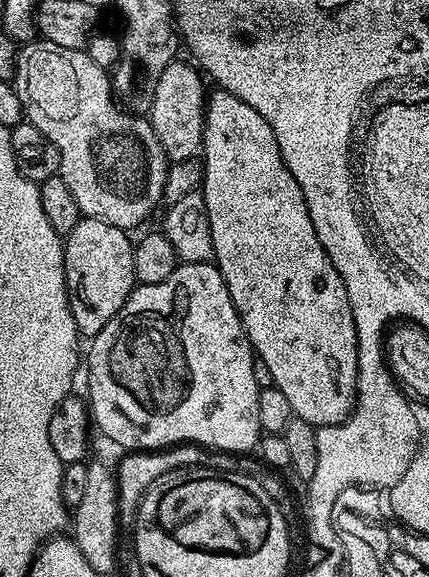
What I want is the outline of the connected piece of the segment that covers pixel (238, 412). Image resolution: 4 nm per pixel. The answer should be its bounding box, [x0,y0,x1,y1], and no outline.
[84,261,262,454]

